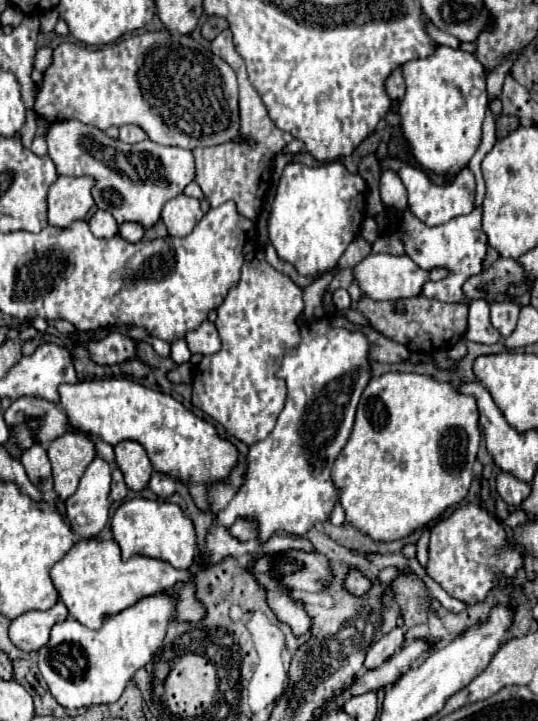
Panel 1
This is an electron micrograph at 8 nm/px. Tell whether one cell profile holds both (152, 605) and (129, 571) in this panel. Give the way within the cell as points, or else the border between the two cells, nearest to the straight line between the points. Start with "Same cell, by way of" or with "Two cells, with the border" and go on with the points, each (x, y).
Two cells, with the border (112, 616), (135, 605), (140, 599), (148, 595), (165, 591), (173, 587), (178, 581), (184, 582)

